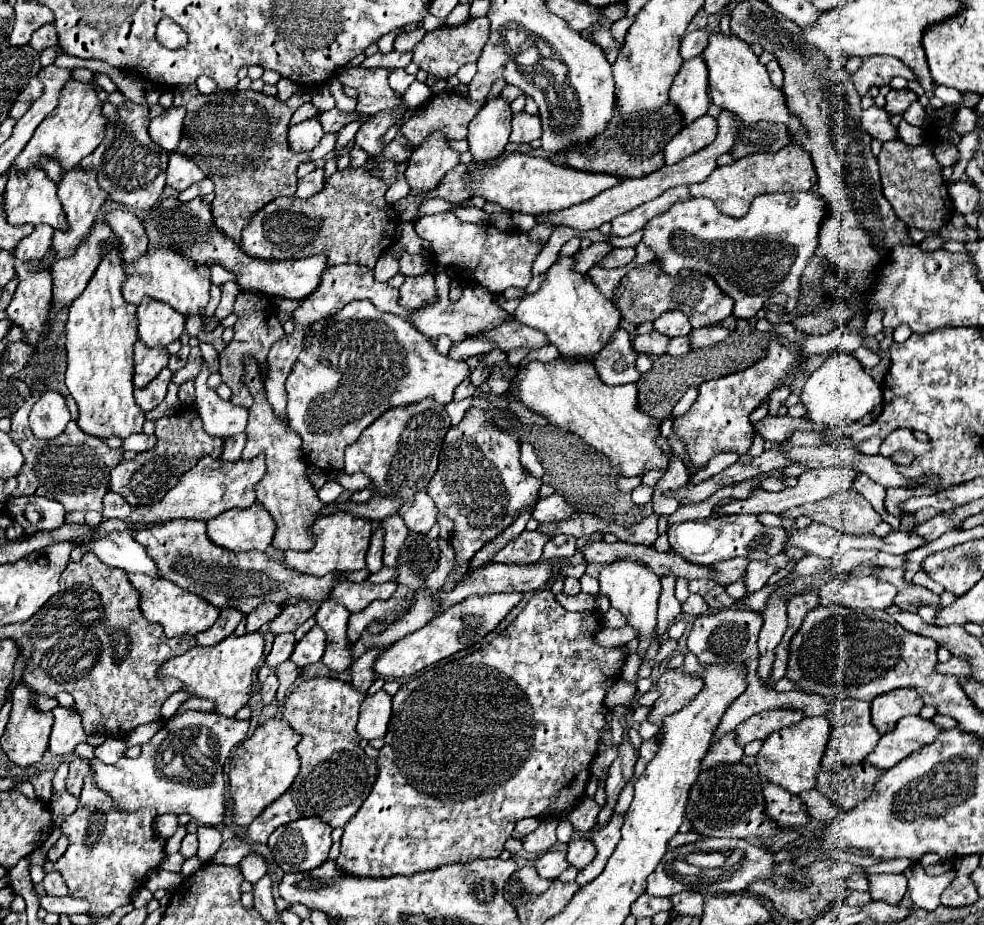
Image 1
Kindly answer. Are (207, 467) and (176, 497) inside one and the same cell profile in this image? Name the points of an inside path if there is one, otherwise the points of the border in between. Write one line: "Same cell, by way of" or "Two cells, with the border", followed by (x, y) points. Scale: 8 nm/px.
Same cell, by way of (195, 481)

